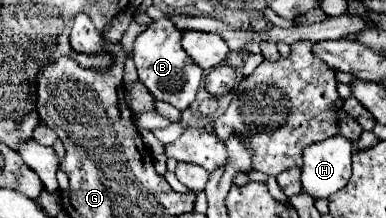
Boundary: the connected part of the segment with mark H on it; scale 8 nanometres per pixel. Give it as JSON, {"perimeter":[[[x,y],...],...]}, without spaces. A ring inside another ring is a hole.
{"perimeter":[[[341,134],[315,142],[303,150],[301,184],[313,198],[329,198],[351,178],[353,142]]]}

